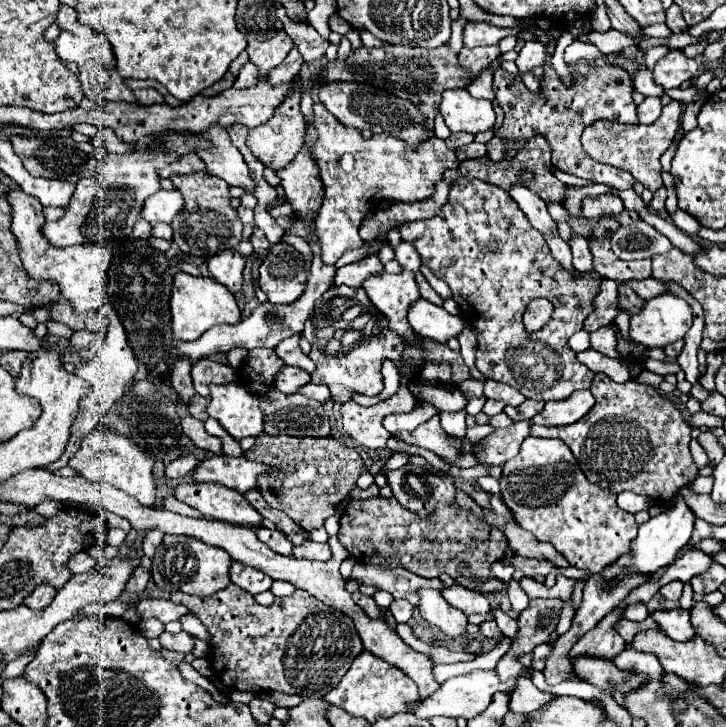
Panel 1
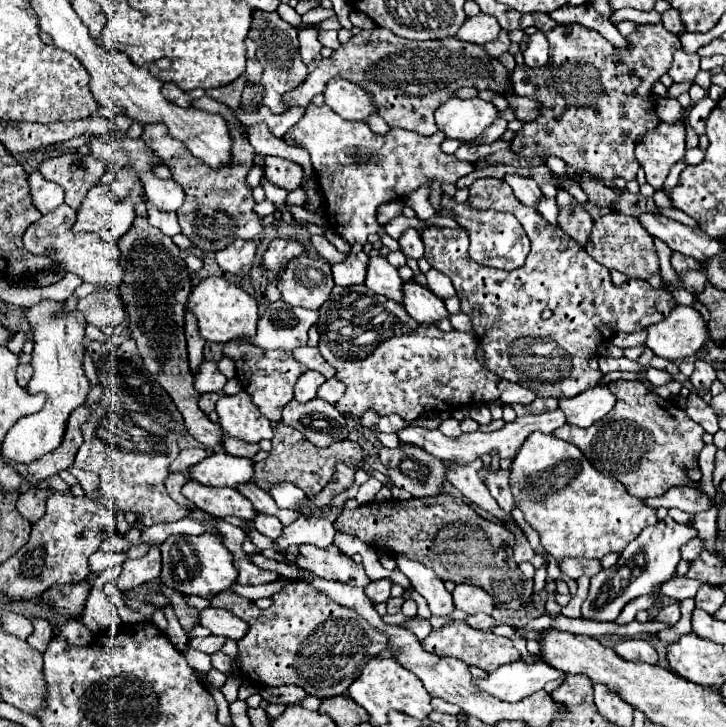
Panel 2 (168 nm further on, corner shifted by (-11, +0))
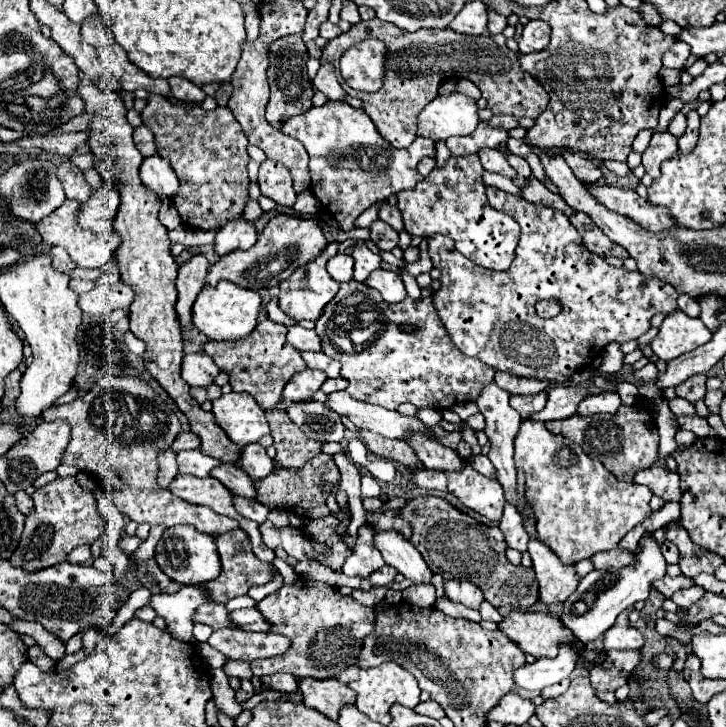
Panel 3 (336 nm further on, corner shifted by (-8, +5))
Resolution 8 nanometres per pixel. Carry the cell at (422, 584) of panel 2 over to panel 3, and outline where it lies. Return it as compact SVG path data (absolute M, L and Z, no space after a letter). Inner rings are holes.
M375 532L375 548L383 554L385 562L397 568L397 572L401 572L407 580L415 584L431 584L433 572L429 572L429 566L425 564L417 548L401 534Z

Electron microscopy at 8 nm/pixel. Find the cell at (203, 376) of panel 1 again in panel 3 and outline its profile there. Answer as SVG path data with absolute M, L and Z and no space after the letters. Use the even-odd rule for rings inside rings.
M185 354L183 356L181 376L189 386L207 388L213 384L217 374L219 374L219 368L211 356L205 356L205 354Z

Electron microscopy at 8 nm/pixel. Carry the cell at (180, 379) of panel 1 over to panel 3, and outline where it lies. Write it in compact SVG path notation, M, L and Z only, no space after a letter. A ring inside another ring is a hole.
M193 256L179 268L177 276L177 316L183 328L189 328L191 322L191 306L205 284L205 276L209 272L209 264L205 256Z

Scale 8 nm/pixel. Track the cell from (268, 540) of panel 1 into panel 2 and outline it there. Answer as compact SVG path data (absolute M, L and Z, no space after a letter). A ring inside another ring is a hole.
M256 513L254 527L256 527L256 531L260 531L262 535L266 535L270 539L276 539L282 533L282 523L278 521L278 517L266 515L266 513Z

